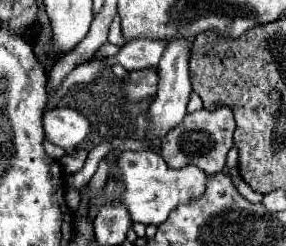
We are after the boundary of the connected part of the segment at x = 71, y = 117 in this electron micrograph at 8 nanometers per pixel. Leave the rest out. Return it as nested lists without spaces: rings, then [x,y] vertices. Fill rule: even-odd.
[[[51,108],[43,114],[43,130],[49,142],[69,150],[89,134],[89,122],[73,108]]]

